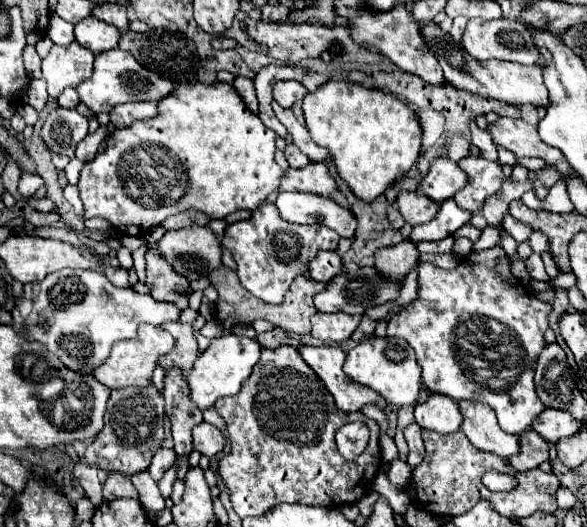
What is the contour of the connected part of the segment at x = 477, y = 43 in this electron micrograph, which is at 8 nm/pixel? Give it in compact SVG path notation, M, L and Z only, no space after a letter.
M501 17L495 21L483 21L483 19L471 19L467 23L467 29L463 33L461 45L465 51L475 57L477 61L489 61L489 59L501 59L501 61L513 61L521 65L535 65L539 61L537 45L531 37L531 29L523 23L519 23L513 17Z

